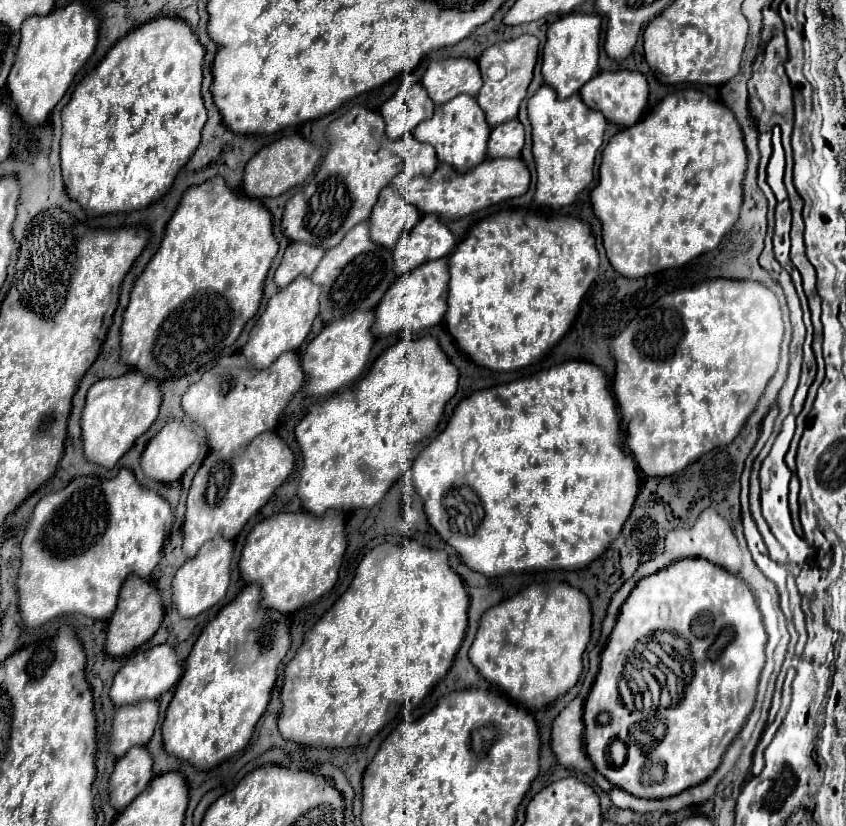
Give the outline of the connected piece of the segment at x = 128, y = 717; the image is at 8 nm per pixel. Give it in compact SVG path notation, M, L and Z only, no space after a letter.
M145 700L141 704L117 708L109 736L109 752L115 758L121 758L129 748L145 746L157 726L157 714L157 700Z

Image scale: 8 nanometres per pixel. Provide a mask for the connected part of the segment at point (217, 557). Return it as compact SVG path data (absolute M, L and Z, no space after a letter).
M215 538L203 544L197 556L189 558L179 568L179 572L173 578L173 604L183 618L199 616L201 612L209 610L219 600L223 600L229 586L229 578L231 578L231 556L233 556L231 542L225 538Z

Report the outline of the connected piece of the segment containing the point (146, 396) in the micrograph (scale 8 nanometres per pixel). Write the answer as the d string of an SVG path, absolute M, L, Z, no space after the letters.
M129 372L119 378L103 378L95 382L85 398L81 414L83 452L85 458L97 466L113 468L117 460L135 444L135 440L149 430L159 414L161 390L157 380L149 380L139 372Z

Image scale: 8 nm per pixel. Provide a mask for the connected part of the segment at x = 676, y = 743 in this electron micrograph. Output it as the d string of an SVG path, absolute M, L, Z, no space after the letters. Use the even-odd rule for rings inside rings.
M683 558L659 570L657 574L643 578L631 590L631 596L625 600L617 616L617 624L609 636L609 644L601 654L601 670L585 702L583 740L585 752L593 762L595 770L607 780L611 780L611 784L639 798L669 798L707 780L721 764L723 752L729 748L729 744L745 724L749 712L753 710L759 674L765 664L765 642L767 632L763 628L761 612L749 586L725 568L719 568L703 558ZM657 628L665 628L681 636L689 644L693 658L693 678L681 704L657 708L657 712L631 712L621 702L617 682L623 674L629 654L639 642L647 640L647 636L657 632ZM617 740L623 742L627 748L627 756L621 766L615 766L609 754L609 746Z

